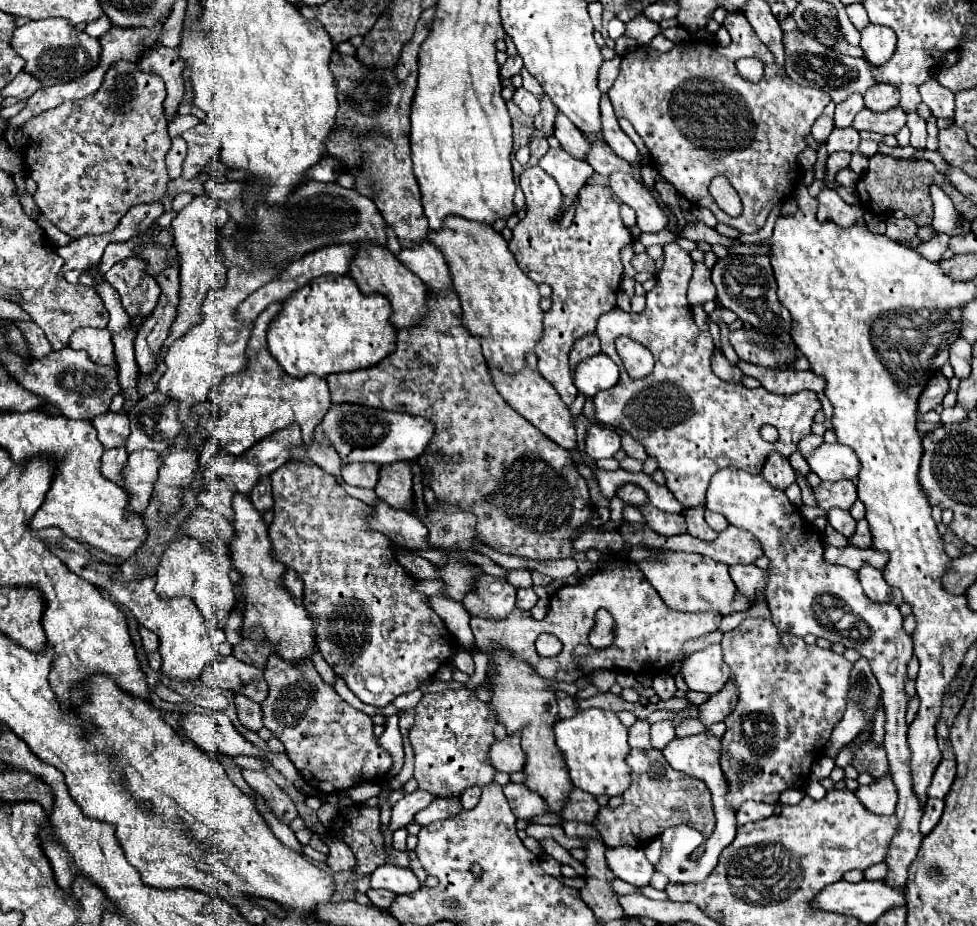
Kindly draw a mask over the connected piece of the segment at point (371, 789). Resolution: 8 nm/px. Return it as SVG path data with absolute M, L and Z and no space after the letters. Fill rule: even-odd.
M362 783L362 785L358 785L358 787L348 789L348 797L350 797L354 803L364 803L366 799L376 797L378 793L380 793L380 783Z

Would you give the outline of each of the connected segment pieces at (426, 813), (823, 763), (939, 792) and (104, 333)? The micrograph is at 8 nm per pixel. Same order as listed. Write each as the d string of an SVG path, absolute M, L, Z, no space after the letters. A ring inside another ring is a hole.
M438 797L426 809L422 809L420 813L416 813L414 821L424 827L424 825L434 823L434 821L444 821L444 819L456 817L460 811L462 811L462 805L460 805L458 797L446 797L446 799Z
M820 757L814 765L812 765L812 773L810 773L810 779L812 781L822 781L830 775L830 771L834 769L834 761L830 757Z
M942 761L934 773L934 779L928 787L928 797L936 797L936 799L944 799L954 783L956 777L956 763L954 761Z
M76 329L68 345L72 349L88 351L90 359L100 365L110 365L114 361L112 333L108 333L108 329Z

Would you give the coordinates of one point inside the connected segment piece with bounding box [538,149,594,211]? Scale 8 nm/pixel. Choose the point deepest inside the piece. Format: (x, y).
(570, 174)

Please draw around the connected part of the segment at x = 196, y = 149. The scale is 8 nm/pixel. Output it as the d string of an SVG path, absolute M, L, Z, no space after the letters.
M204 121L182 133L182 137L188 143L188 155L182 165L182 177L192 179L220 151L220 137Z

